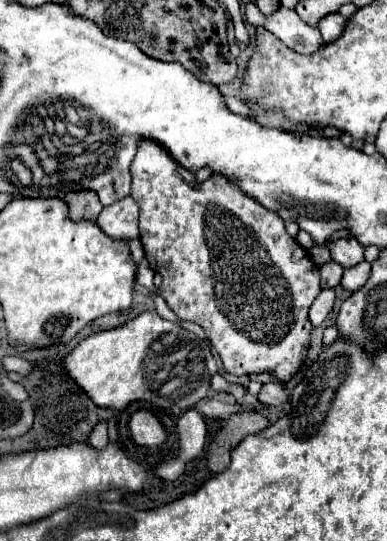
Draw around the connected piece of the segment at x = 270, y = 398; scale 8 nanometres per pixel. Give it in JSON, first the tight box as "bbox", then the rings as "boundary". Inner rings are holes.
{"bbox":[257,384,287,406],"boundary":[[[263,384],[257,394],[257,400],[267,406],[283,406],[287,404],[287,390],[281,384]]]}

